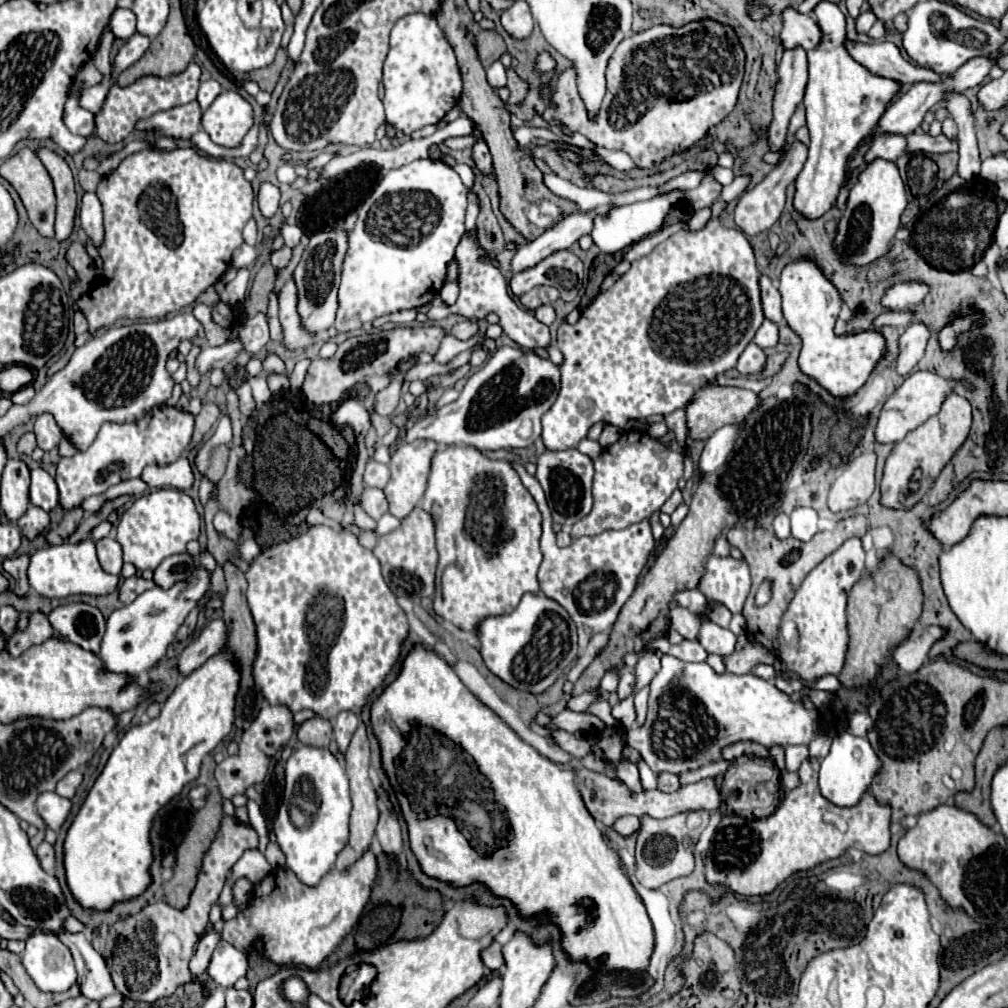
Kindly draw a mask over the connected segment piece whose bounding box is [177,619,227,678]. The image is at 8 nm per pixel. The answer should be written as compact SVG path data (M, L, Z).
M215 619L201 634L195 638L177 658L177 670L179 676L191 674L195 668L199 668L207 658L215 656L217 650L221 650L227 641L227 626L222 619Z

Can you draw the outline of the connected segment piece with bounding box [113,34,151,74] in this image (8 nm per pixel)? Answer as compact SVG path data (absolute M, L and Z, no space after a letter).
M133 34L133 38L123 42L113 58L113 74L123 72L127 66L137 62L143 56L143 52L149 48L149 42L151 40L147 36L141 36L141 34Z

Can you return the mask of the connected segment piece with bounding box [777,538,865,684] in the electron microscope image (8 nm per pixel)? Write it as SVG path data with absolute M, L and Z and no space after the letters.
M849 538L845 544L841 544L831 556L827 556L823 562L819 562L803 580L801 588L795 592L789 608L783 614L781 630L779 630L779 648L777 656L781 658L783 666L787 670L793 670L803 682L815 682L817 678L825 674L839 674L845 662L849 635L847 628L847 603L848 593L853 584L861 578L865 570L865 552L859 538Z

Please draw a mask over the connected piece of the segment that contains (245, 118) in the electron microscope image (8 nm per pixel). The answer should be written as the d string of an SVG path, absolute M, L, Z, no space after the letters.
M221 92L203 112L201 126L215 144L233 148L253 126L253 110L237 92Z

